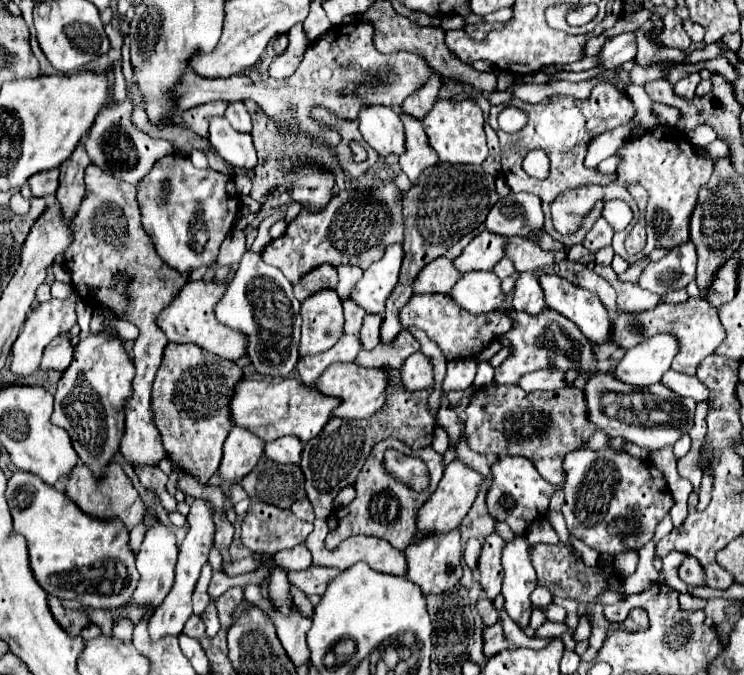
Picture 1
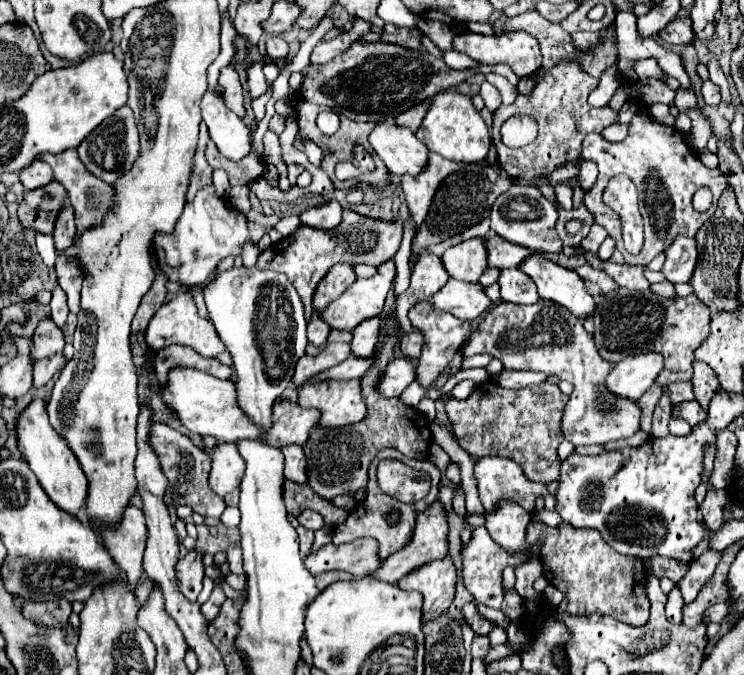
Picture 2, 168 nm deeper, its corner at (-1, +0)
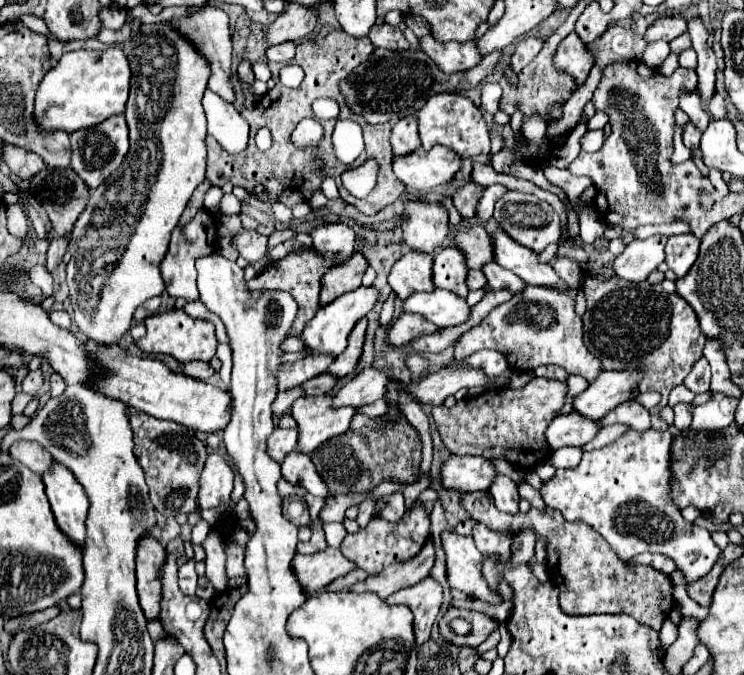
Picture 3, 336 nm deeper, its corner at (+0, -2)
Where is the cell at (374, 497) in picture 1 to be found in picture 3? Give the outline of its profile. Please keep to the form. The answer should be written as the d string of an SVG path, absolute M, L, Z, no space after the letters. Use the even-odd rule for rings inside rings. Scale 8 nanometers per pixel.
M415 502L409 510L405 510L399 522L389 522L385 518L371 518L369 524L361 528L357 534L347 534L341 544L341 552L347 558L351 558L359 568L363 568L367 574L379 574L385 566L393 562L413 558L425 544L427 534L429 534L429 514L423 502Z

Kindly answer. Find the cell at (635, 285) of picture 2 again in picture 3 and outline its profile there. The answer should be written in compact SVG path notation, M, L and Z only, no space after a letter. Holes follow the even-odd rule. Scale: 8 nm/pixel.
M655 234L647 240L631 242L621 256L615 258L613 270L619 278L629 282L643 282L663 262L663 248L667 236Z

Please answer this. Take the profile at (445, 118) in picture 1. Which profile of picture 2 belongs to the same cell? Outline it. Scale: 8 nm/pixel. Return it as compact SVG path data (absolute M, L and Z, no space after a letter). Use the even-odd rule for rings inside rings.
M456 90L440 92L432 98L424 122L416 132L416 138L424 142L432 152L450 158L454 162L478 162L484 160L490 150L488 126L484 124L482 116L474 110L472 100Z

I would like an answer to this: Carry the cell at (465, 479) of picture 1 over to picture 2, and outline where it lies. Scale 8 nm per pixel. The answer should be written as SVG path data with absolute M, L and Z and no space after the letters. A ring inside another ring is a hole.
M436 500L432 506L428 506L424 512L420 512L420 516L416 518L416 530L414 530L414 536L408 544L408 548L402 548L400 552L388 556L378 570L370 572L368 576L376 578L376 580L384 580L384 582L390 582L390 584L396 584L402 576L406 576L408 572L414 572L416 568L432 562L432 560L440 560L446 556L448 552L448 522L446 522L446 510L444 506Z

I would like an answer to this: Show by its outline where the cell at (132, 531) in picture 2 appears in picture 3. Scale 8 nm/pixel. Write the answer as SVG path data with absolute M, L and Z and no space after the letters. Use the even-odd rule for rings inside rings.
M143 534L139 550L135 550L135 570L137 570L137 594L139 604L147 620L159 618L159 600L161 600L161 582L159 568L165 562L165 548L151 534Z

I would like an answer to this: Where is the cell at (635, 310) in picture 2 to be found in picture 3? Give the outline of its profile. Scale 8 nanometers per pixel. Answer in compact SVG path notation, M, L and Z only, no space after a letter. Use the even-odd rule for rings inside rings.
M585 278L583 292L587 298L587 312L583 316L583 332L585 332L585 344L591 354L595 354L603 370L645 370L645 378L639 384L639 392L659 392L661 404L667 404L667 396L673 386L683 384L685 376L689 374L691 366L703 356L703 344L705 336L699 330L699 320L695 318L691 306L679 298L679 294L667 294L661 284L649 284L645 282L625 282L623 278L609 278L609 280L597 280L597 278Z

